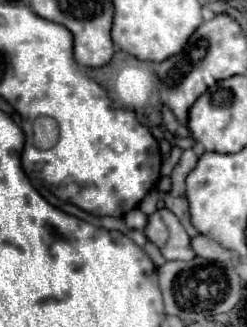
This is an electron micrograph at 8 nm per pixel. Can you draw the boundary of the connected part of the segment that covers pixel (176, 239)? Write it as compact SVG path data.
M160 209L158 215L160 215L160 219L164 221L164 225L166 225L166 229L168 229L168 241L166 241L166 245L160 245L160 253L162 253L168 261L172 261L172 259L190 261L190 257L194 257L196 253L192 251L192 247L190 247L190 237L188 237L188 233L184 231L184 227L180 225L178 217L176 217L172 211L168 211L168 209Z

